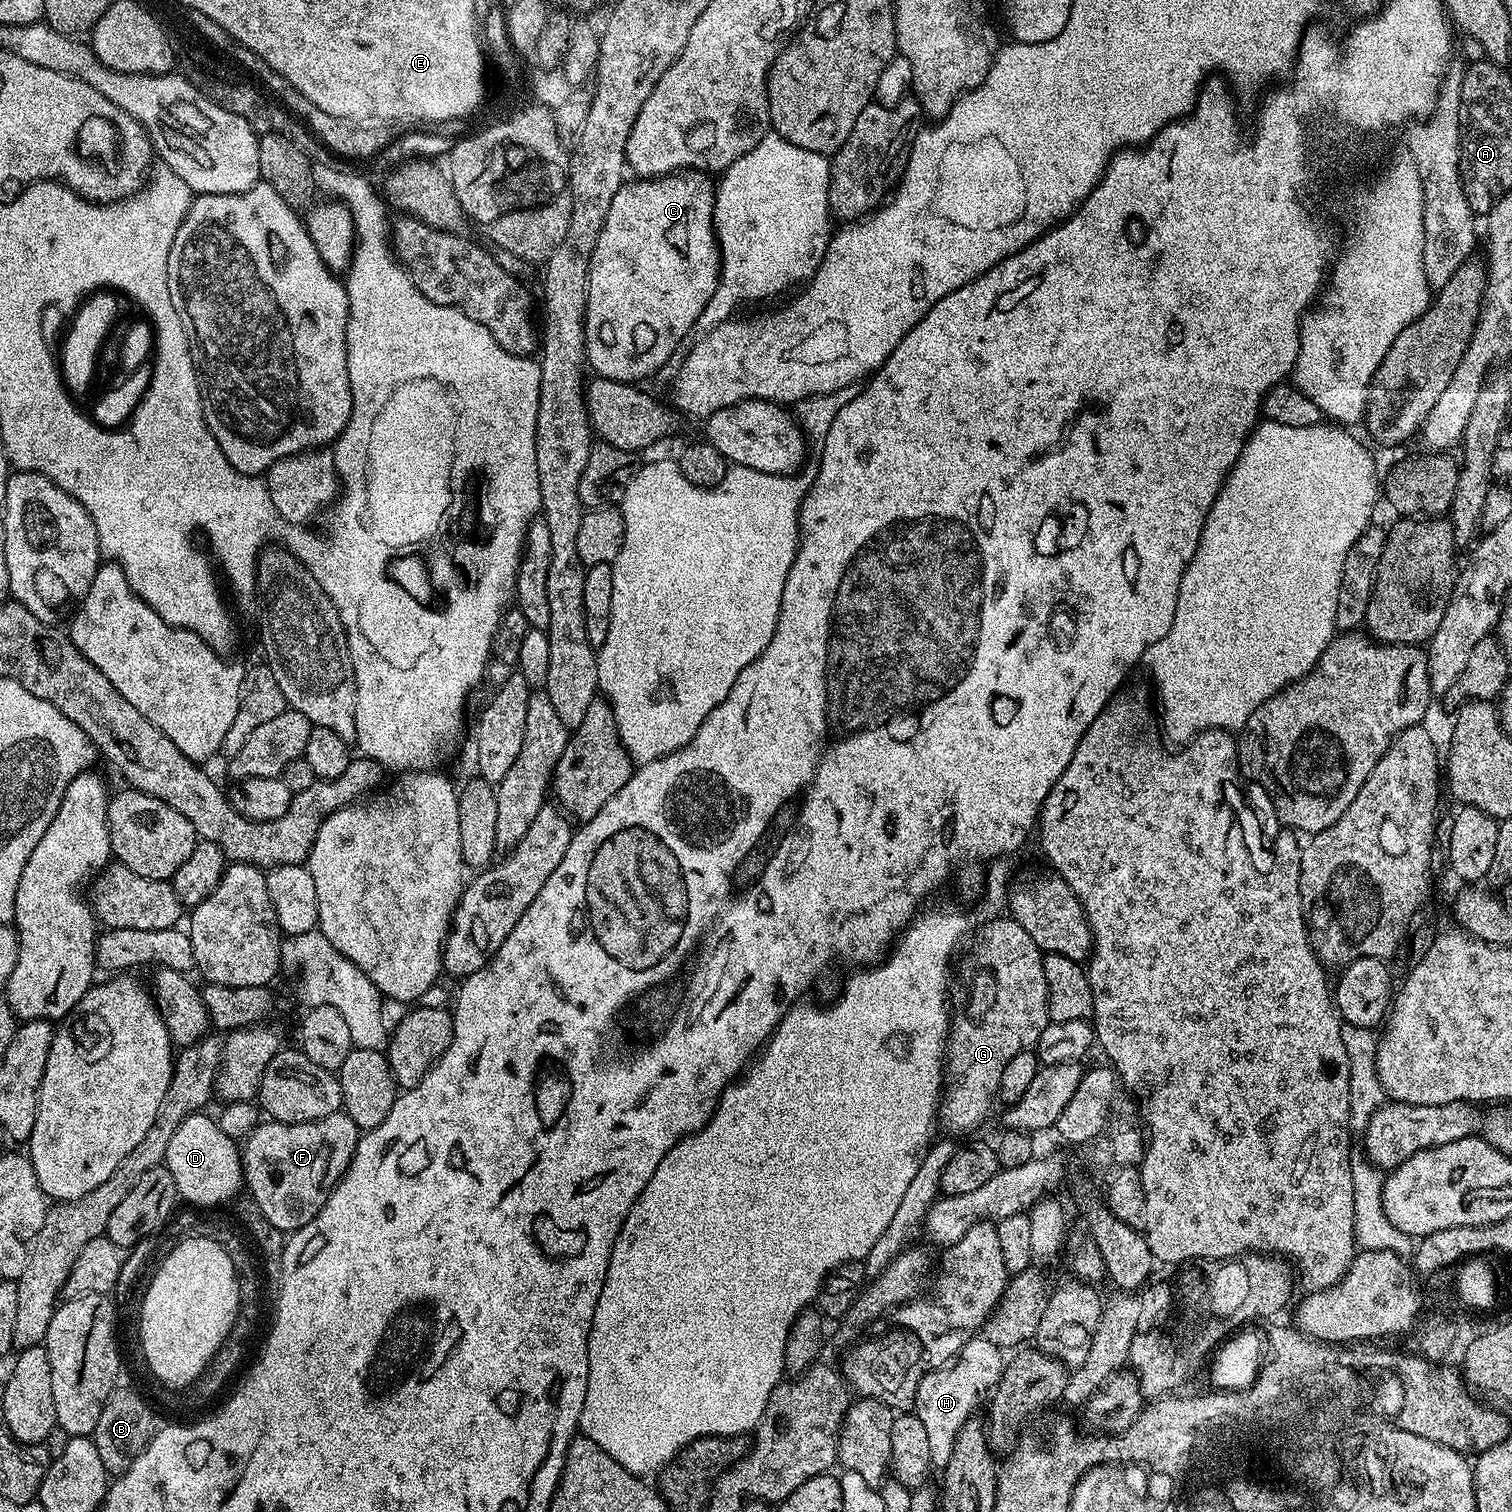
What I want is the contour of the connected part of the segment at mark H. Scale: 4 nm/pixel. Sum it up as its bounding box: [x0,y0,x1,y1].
[914,1334,1005,1470]

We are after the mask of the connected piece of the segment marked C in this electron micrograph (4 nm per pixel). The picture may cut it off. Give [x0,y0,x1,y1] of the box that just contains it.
[584,170,720,384]

